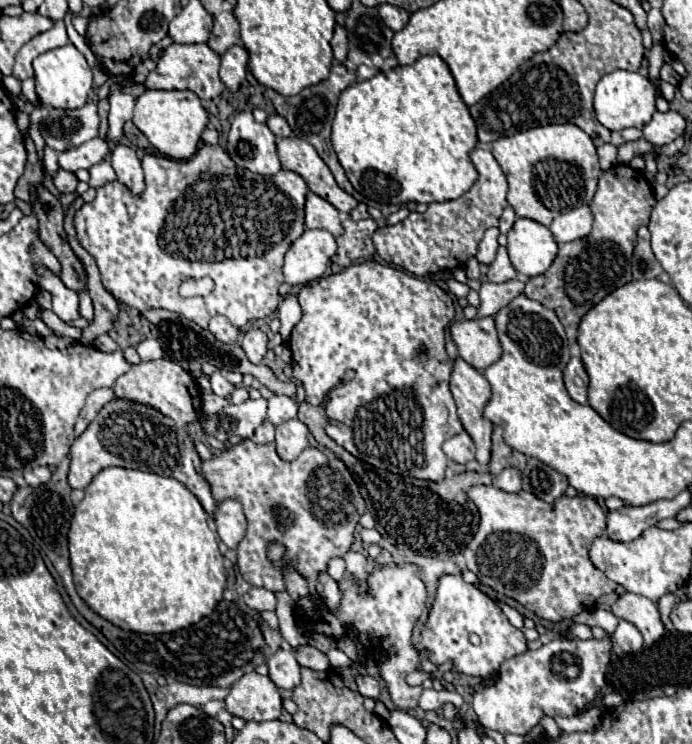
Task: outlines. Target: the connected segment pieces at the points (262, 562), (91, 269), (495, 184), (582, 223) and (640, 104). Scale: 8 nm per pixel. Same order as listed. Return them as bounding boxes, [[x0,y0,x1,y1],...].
[[202,440,366,598],[64,196,118,344],[374,148,508,276],[550,206,592,242],[594,70,656,132]]

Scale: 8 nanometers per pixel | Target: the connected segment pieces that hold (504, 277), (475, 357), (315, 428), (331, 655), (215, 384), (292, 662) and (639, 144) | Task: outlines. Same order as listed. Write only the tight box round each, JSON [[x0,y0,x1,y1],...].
[[488,246,518,282],[450,316,502,370],[298,402,338,450],[328,650,352,670],[210,372,234,396],[266,648,300,690],[618,138,654,164]]

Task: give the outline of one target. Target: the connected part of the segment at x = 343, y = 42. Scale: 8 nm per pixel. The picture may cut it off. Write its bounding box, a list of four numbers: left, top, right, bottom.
[332,26,348,62]

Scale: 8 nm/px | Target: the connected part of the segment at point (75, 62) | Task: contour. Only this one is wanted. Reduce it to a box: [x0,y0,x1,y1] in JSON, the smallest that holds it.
[34,44,92,110]

